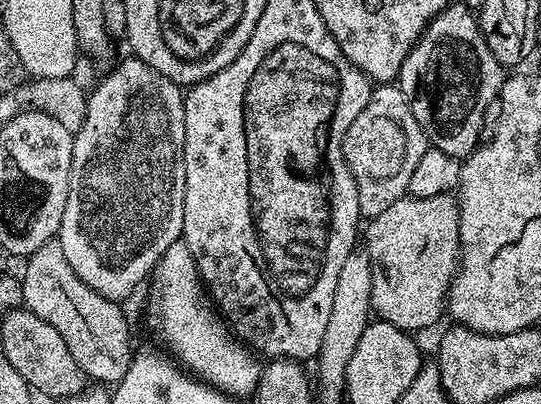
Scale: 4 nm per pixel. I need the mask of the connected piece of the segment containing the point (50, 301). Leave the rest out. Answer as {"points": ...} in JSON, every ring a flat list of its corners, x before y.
{"points":[[52,241,41,245,41,249,37,249,37,253,26,256,25,263,27,263,27,268,23,271,24,276,22,275,22,278,25,280,23,283,22,306,37,317,41,317,41,321,49,321,49,325,53,325,53,329,57,329,57,333,61,333,61,338,65,340,65,346,69,348,69,353,73,353,73,361,77,361,77,365,86,373,88,380,95,382,96,379,97,382,108,383,108,385,119,383,121,377,125,377,125,373,131,367,131,360,133,358,133,351,131,352,131,327,127,324,127,319,123,316,122,309,119,308,122,306,112,299,101,297,93,289,89,289,89,285,85,285,85,281,81,281,81,277,77,277,77,273,73,273,73,265,69,265,69,261,65,261,65,253,61,253,58,242]]}

